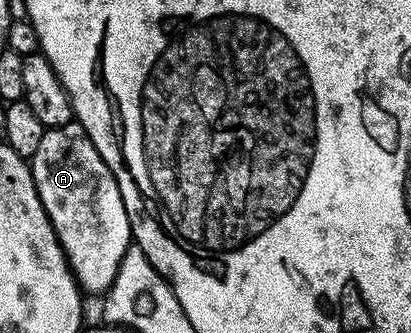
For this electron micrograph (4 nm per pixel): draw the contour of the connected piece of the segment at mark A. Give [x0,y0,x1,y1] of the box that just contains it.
[31,122,133,293]

